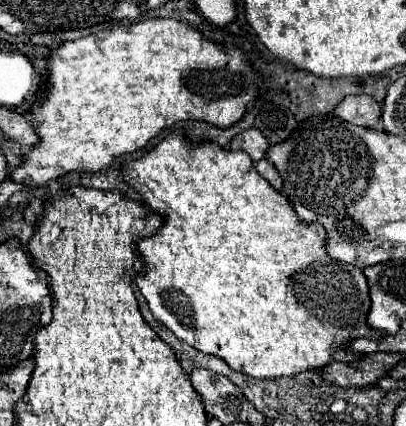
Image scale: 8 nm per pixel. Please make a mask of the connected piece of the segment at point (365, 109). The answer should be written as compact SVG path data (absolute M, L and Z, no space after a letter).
M371 95L345 97L337 105L335 115L349 123L355 123L355 125L373 127L373 129L381 127L381 103Z

